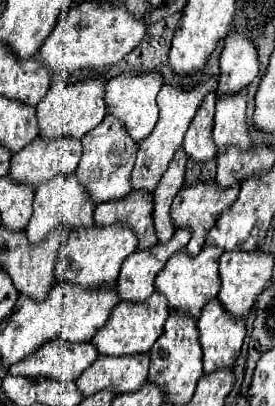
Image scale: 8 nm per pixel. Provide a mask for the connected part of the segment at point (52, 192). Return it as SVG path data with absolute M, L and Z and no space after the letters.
M74 172L70 176L54 176L54 180L42 184L42 188L36 188L34 214L26 226L26 234L32 244L38 244L60 222L68 222L72 230L80 230L80 228L92 224L92 220L94 220L92 216L94 216L94 204L90 204L90 196L86 196L86 192L82 192L82 184L78 184L78 180L74 180Z

